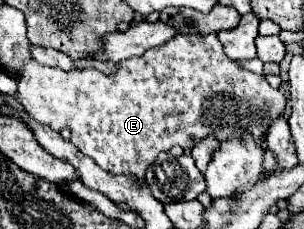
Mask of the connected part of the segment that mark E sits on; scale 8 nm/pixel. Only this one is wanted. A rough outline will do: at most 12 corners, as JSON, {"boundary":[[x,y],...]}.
{"boundary":[[210,35],[114,75],[29,59],[18,99],[108,173],[250,133],[286,97]]}

